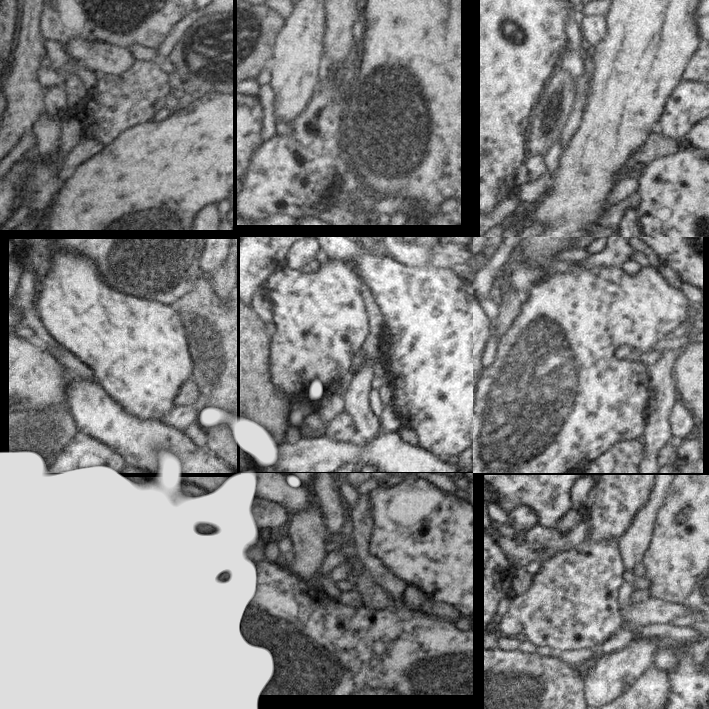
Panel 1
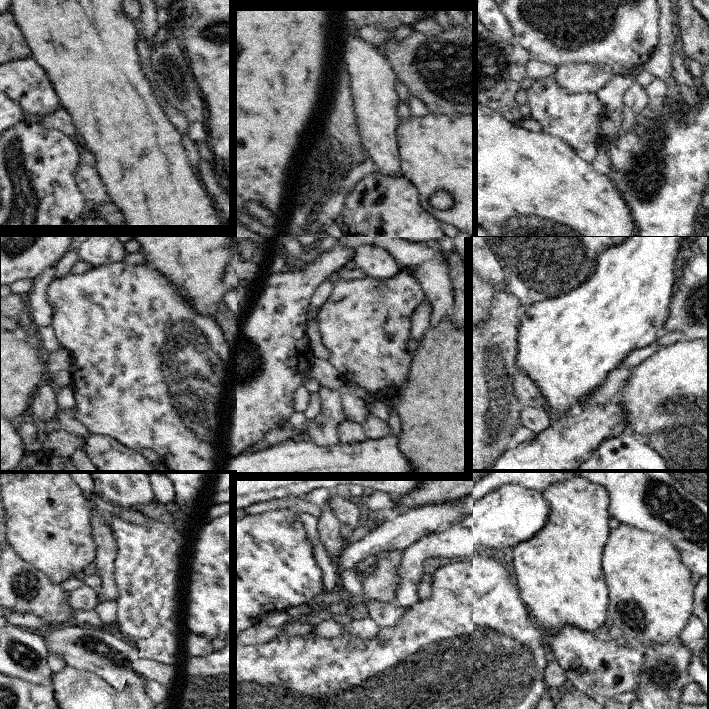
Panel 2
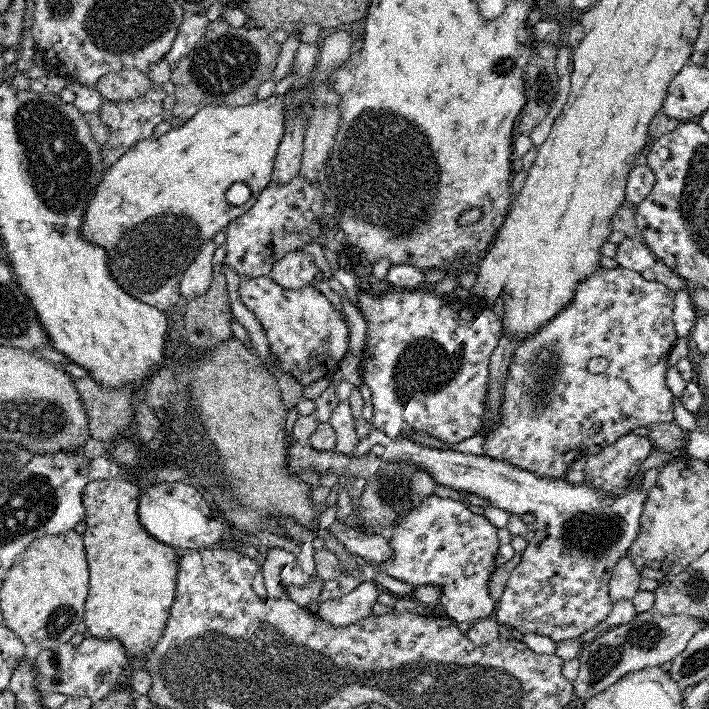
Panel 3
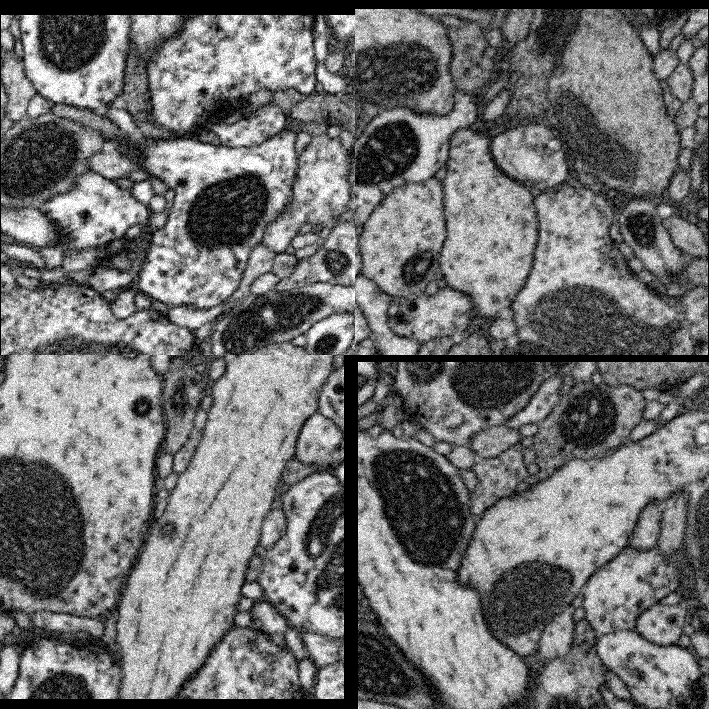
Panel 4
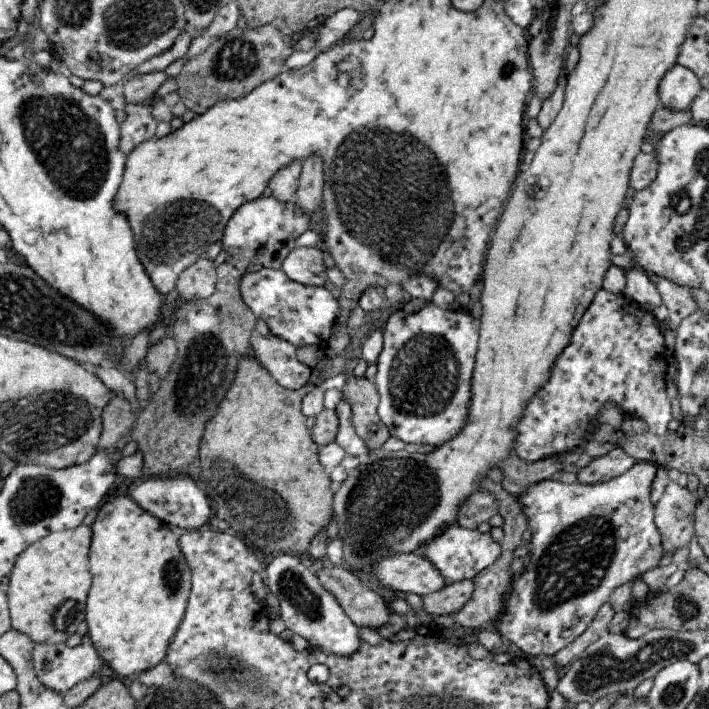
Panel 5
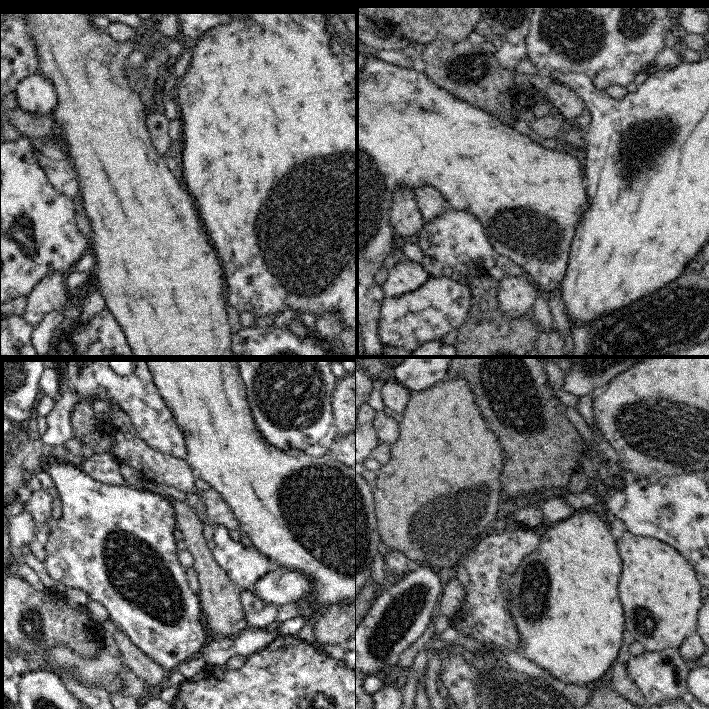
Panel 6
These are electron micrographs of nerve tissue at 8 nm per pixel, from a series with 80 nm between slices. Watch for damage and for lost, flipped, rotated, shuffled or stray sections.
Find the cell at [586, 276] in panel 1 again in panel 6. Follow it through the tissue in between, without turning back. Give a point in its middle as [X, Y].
[85, 375]

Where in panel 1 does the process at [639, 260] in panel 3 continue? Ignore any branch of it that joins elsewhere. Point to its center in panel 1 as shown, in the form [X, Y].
[618, 249]

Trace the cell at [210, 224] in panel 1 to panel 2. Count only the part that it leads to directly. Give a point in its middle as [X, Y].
[488, 267]

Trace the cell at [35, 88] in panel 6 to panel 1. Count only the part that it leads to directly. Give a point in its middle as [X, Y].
[688, 102]

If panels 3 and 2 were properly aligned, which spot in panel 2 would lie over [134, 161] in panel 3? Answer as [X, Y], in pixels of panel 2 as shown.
[559, 158]

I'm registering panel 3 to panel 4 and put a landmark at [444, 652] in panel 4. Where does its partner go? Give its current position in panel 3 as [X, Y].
[81, 300]

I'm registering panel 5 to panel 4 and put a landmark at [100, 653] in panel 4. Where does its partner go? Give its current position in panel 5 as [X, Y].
[466, 309]

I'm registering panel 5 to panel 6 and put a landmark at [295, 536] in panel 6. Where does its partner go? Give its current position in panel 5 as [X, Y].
[417, 529]

